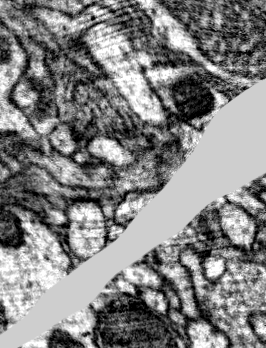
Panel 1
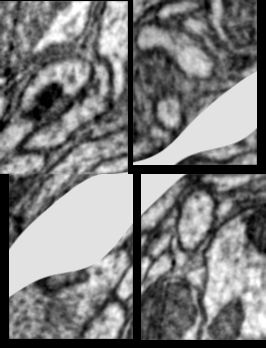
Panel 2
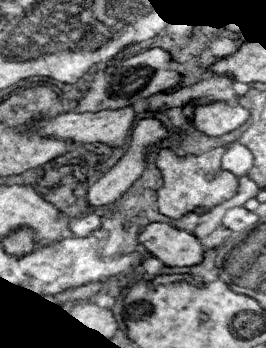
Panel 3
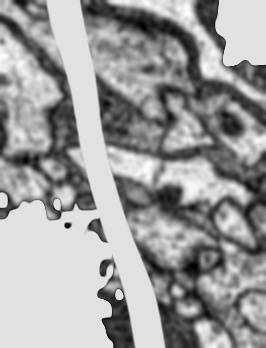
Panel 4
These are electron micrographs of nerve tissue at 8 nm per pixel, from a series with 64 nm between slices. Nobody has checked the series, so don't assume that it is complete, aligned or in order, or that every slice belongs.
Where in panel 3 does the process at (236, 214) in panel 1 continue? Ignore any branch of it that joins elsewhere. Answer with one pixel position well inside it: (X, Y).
(214, 120)

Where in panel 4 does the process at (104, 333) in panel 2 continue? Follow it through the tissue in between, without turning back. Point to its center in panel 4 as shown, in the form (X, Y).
(215, 343)

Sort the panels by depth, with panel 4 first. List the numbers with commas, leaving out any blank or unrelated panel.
4, 3, 1, 2

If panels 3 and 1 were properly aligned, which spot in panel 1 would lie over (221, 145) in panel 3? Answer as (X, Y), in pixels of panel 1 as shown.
(212, 250)

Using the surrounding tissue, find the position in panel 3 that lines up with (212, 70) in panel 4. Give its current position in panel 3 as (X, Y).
(76, 73)

